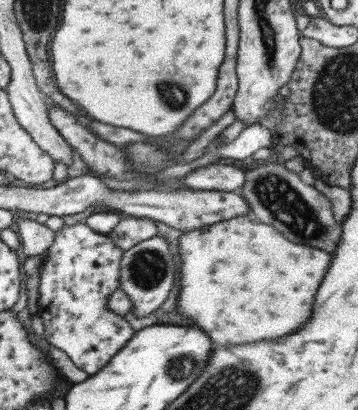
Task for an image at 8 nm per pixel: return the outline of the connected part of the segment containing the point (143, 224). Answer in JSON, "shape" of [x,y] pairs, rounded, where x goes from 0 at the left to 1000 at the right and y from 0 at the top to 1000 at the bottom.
{"shape":[[[358,529],[338,537],[321,563],[304,571],[316,595],[346,612],[366,610],[383,595],[444,573],[439,541],[416,534]]]}

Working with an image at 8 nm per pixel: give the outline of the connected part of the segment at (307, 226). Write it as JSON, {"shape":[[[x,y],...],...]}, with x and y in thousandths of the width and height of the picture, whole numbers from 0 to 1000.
{"shape":[[[791,398],[726,400],[690,417],[687,449],[662,468],[696,493],[701,524],[723,541],[774,556],[816,590],[930,620],[939,595],[947,593],[953,549],[930,537],[919,488],[880,463],[880,456],[852,451],[830,432],[830,422],[802,415]]]}

